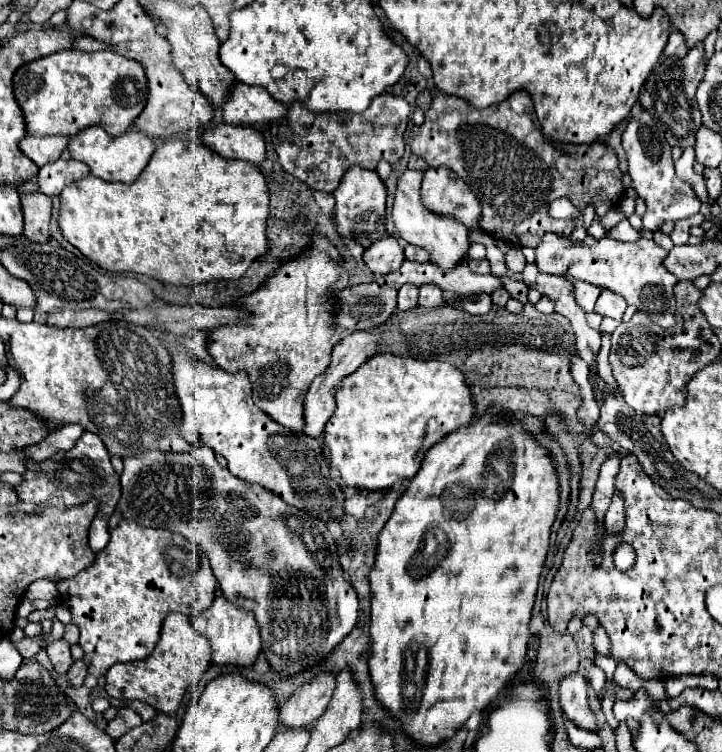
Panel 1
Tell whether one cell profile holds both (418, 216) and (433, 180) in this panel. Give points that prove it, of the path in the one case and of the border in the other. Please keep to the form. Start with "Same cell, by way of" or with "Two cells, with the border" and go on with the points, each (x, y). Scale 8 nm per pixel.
Two cells, with the border (424, 173), (421, 184), (421, 204), (424, 204), (424, 207), (435, 216), (442, 216), (446, 219), (457, 221), (458, 224)

